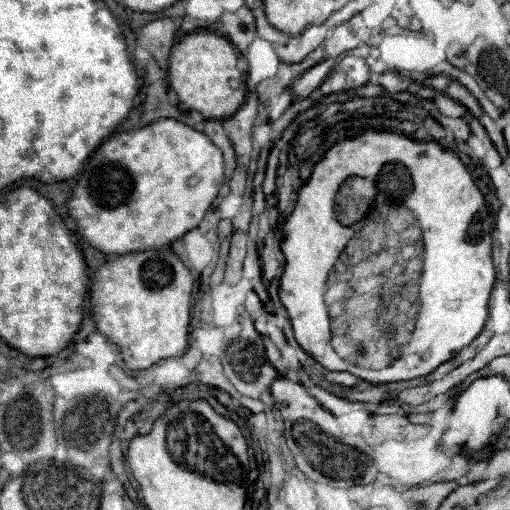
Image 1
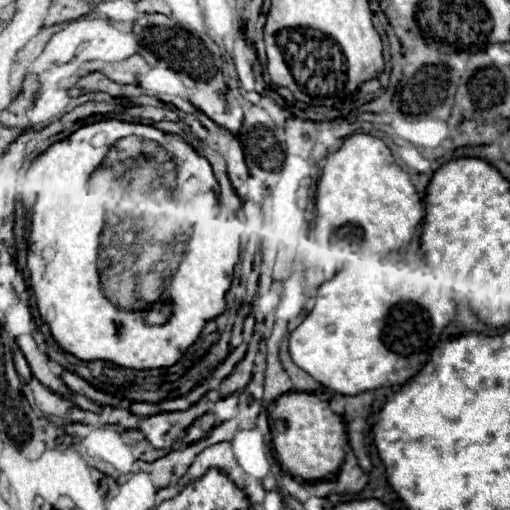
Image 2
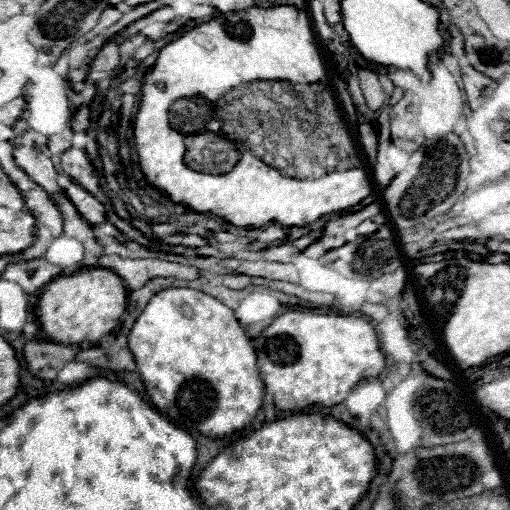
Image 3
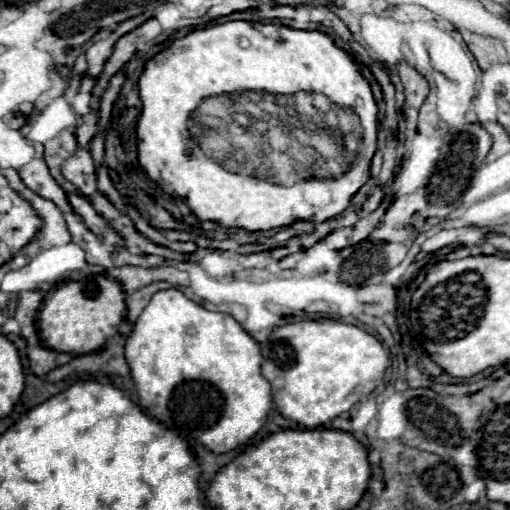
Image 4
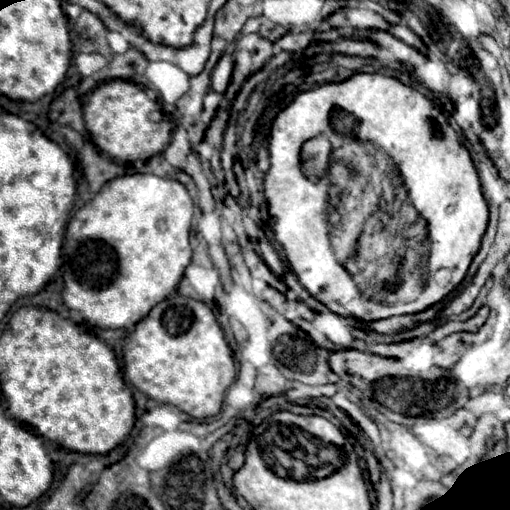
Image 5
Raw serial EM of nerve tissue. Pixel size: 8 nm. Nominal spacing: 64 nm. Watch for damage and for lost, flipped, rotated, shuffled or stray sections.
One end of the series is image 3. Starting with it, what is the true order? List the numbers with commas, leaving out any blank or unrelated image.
3, 1, 5, 2, 4

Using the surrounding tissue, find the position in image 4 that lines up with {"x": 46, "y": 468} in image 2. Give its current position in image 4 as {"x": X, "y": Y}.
{"x": 27, "y": 56}

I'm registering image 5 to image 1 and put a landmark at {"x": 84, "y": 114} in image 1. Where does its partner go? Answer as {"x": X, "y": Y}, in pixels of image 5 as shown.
{"x": 38, "y": 212}

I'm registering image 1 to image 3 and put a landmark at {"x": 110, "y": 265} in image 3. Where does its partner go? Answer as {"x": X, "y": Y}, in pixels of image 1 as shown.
{"x": 248, "y": 102}

